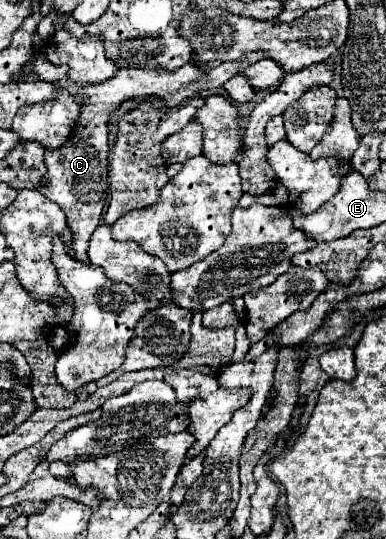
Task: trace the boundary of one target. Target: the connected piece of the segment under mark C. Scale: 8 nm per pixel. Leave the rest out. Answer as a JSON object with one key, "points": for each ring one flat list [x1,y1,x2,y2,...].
{"points":[[254,51,248,53,242,59,236,59,232,63,220,63,218,67,210,71,202,71,194,61,186,63,180,69,166,71,166,69,120,69,120,73,106,83,100,85,88,85,82,89,82,111,80,111,80,129,76,133,80,145,64,145,60,153,46,153,46,185,40,189,50,201,54,201,64,213,66,213,66,223,74,235,72,239,72,251,74,257,82,263,90,263,88,259,88,241,92,231,100,225,102,213,104,213,104,203,106,203,106,193,108,193,108,115,116,109,126,99,136,99,136,97,148,97,156,95,166,99,170,107,182,103,182,99,192,97,196,91,206,89,210,83,212,87,222,87,230,77,240,73,242,69,248,69,250,65,258,63,260,59,268,59,270,55,266,51]]}

